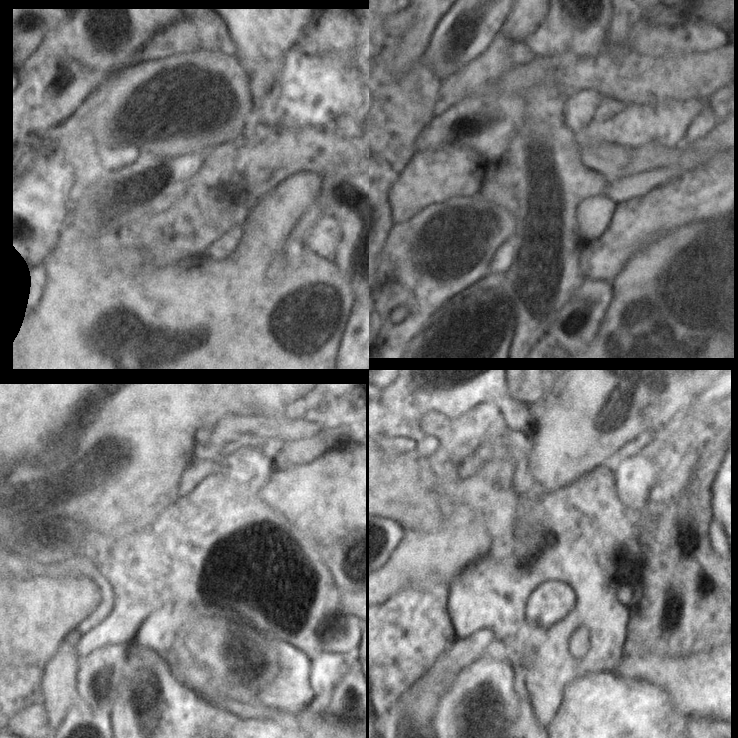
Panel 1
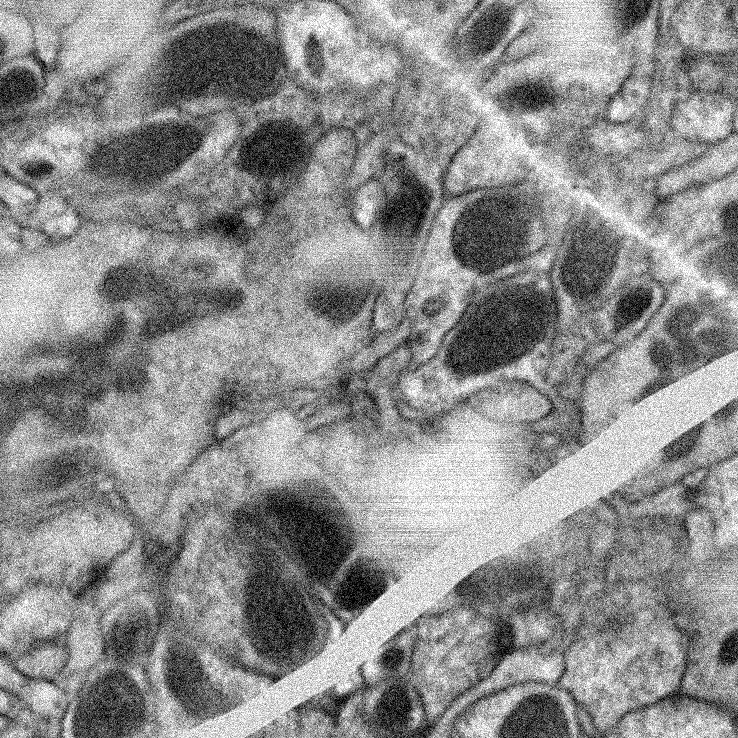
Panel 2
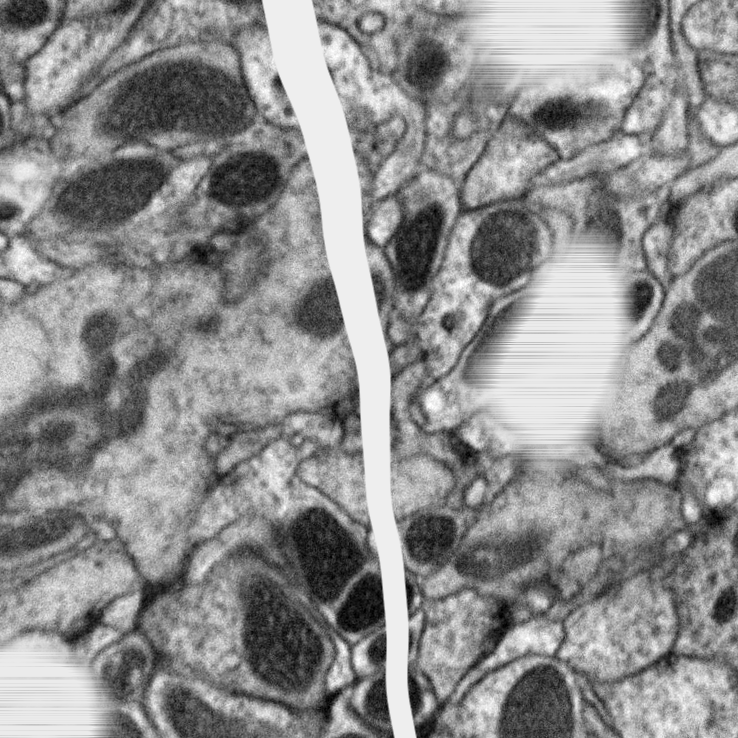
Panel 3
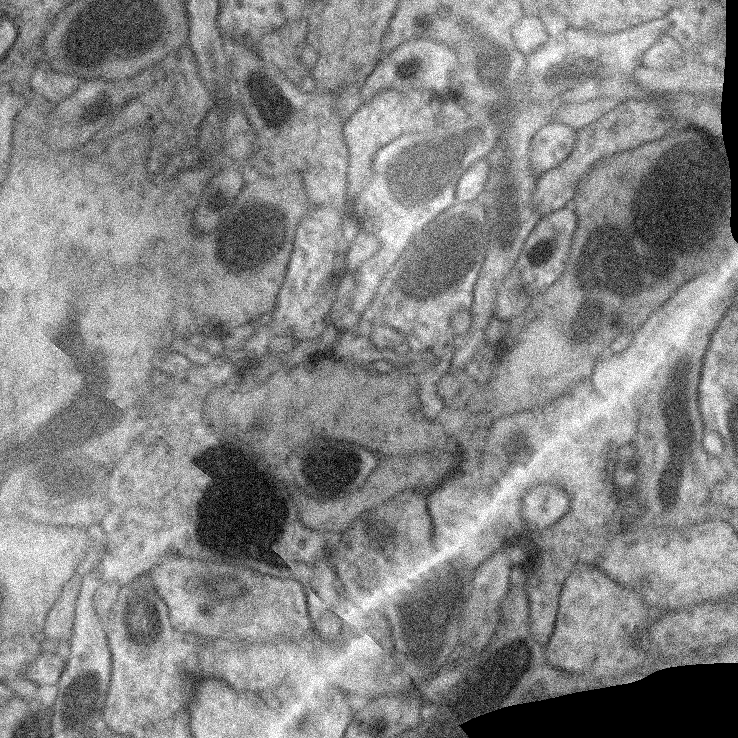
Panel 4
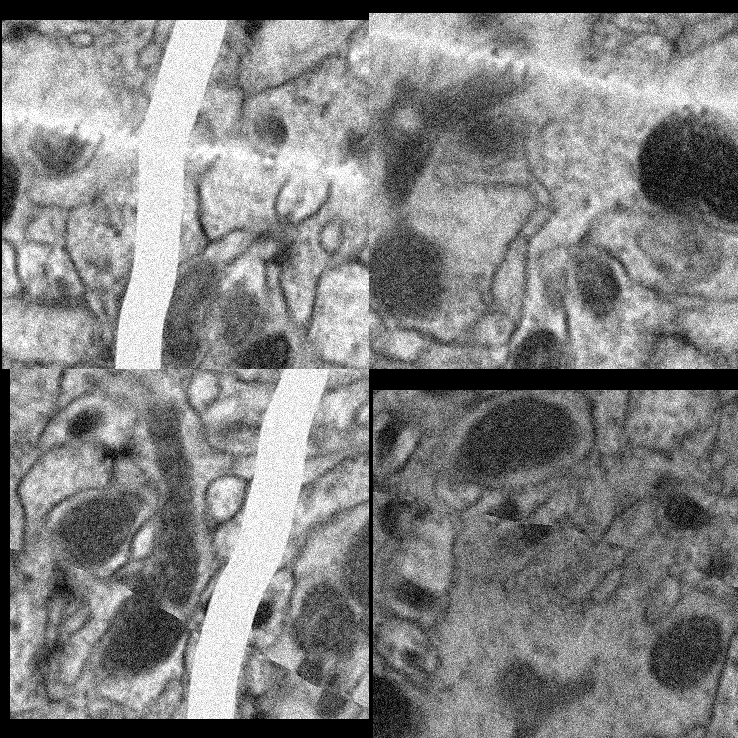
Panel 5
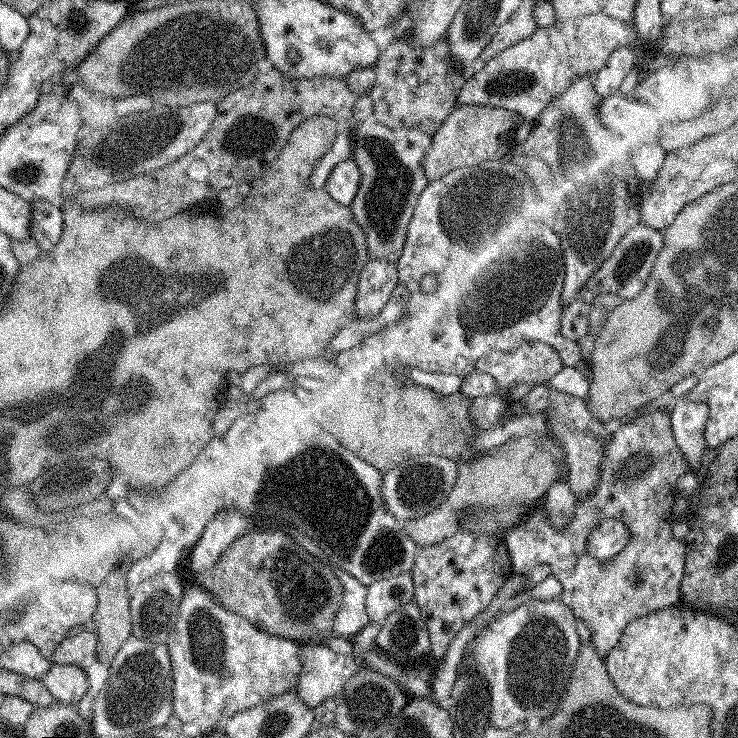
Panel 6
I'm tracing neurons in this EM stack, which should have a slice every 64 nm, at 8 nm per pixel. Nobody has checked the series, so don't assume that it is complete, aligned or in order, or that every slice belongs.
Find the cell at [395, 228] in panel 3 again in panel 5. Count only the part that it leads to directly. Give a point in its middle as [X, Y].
[658, 553]

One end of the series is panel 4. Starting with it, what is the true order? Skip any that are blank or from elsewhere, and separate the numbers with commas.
4, 5, 1, 6, 2, 3

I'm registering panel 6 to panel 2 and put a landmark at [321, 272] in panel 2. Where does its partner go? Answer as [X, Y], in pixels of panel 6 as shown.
[300, 248]

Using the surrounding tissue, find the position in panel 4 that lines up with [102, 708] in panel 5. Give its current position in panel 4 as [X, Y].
[388, 338]

